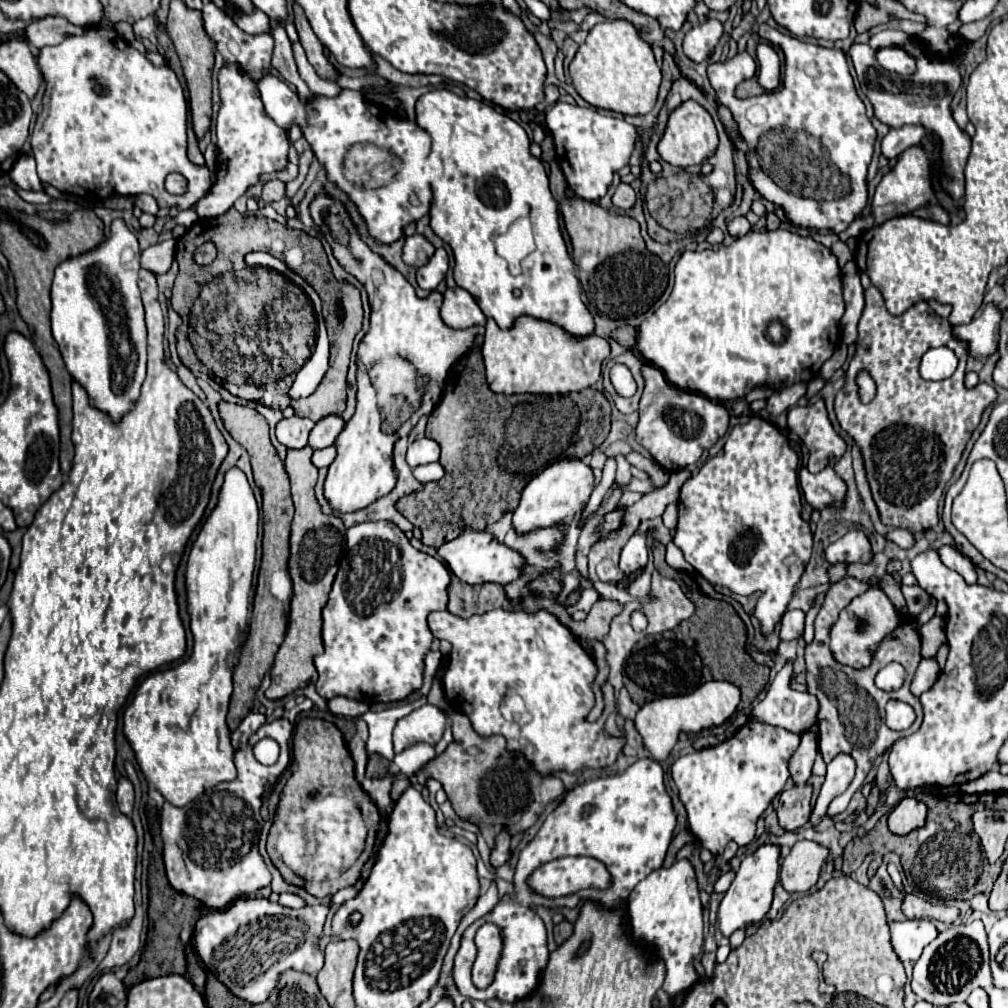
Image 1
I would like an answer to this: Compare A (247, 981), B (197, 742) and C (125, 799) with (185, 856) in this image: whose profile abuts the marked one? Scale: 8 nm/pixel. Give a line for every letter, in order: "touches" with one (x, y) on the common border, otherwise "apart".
A: touches (231, 902)
B: touches (205, 790)
C: apart

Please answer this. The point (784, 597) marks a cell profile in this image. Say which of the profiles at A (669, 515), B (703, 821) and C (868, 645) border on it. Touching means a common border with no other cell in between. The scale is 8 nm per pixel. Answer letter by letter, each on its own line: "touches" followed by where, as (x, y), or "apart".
A: touches (677, 516)
B: apart
C: apart

